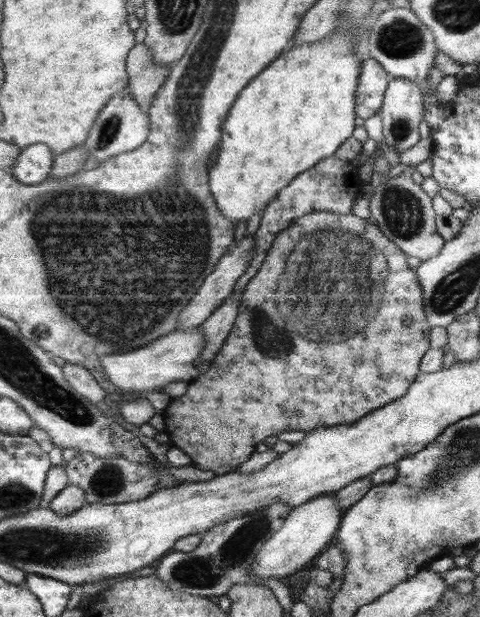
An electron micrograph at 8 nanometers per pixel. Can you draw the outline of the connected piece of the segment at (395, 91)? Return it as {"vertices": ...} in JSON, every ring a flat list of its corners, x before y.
{"vertices":[[391,78,378,114,383,122,383,139,396,154,412,148,421,138,418,126,424,120,422,90,404,78]]}

